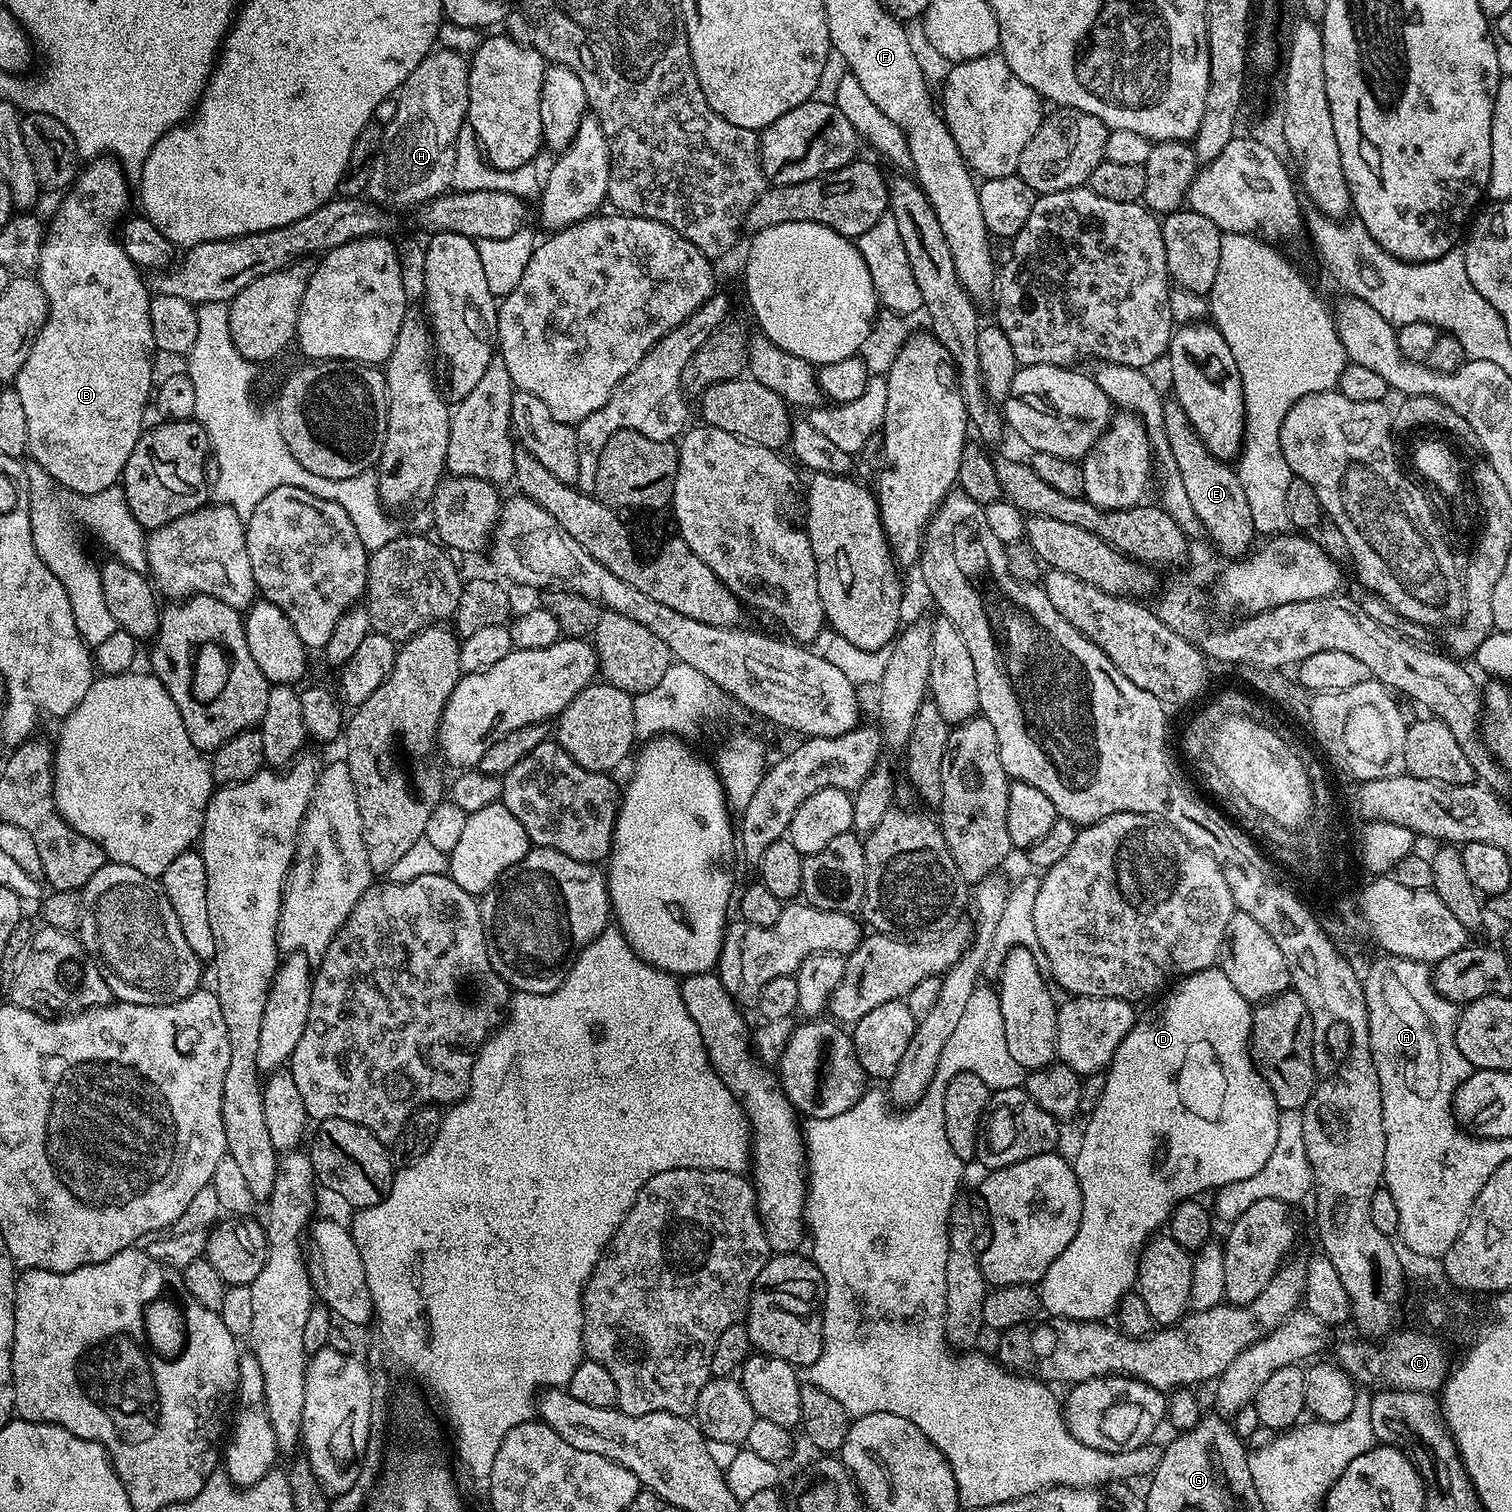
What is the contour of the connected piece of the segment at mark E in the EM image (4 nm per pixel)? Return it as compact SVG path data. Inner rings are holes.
M1175 398L1165 399L1164 429L1170 450L1174 450L1174 462L1178 462L1178 474L1182 474L1183 488L1194 506L1194 514L1198 514L1201 529L1216 543L1212 544L1219 555L1243 557L1253 547L1252 536L1257 535L1257 530L1252 524L1250 502L1246 502L1235 467L1210 454L1202 438L1198 438L1193 430L1190 418L1186 418L1186 410L1182 410Z

